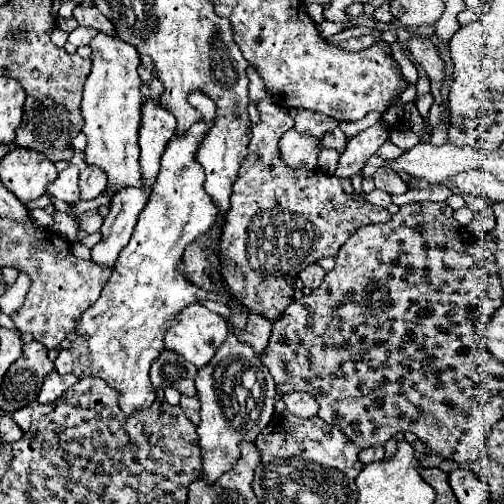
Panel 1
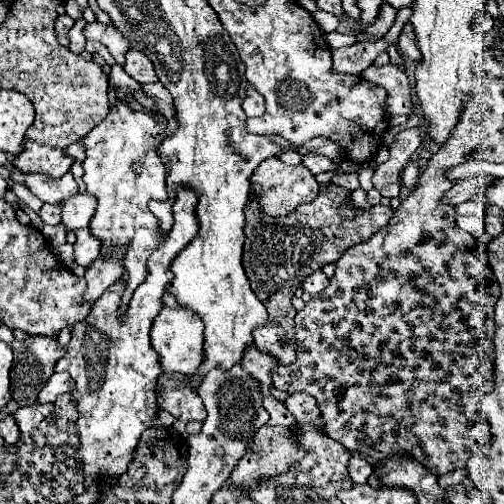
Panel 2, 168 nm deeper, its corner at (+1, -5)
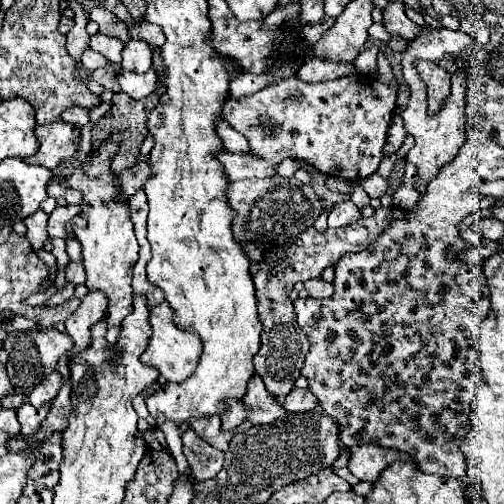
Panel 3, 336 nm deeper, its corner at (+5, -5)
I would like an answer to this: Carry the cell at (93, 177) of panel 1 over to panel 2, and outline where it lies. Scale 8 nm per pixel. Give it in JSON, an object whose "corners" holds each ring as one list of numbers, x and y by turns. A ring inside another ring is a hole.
{"corners":[[81,193,77,195,75,199,67,199,63,201,63,207,61,207,61,223,69,229,69,231,75,231,79,227,85,227,89,225,93,213,95,213,95,203,93,197,89,197,89,193]]}

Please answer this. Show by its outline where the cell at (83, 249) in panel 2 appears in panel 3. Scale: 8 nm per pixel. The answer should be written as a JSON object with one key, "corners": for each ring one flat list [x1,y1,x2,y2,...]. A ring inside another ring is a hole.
{"corners":[[71,261,71,263,67,265,67,269,65,269,65,279,67,279,67,283,71,283,71,285,81,285,81,283,85,283,85,269,83,269,81,261]]}

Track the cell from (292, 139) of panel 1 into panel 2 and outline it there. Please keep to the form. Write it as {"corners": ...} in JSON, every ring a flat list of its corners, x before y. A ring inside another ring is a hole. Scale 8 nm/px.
{"corners":[[265,159,255,173,251,175,251,191,259,195,259,205,261,209,271,215,271,217,283,217,293,213,293,209,301,203,309,203,317,197,319,183,315,181,313,173,303,167,303,165,287,165,283,161,275,159]]}

